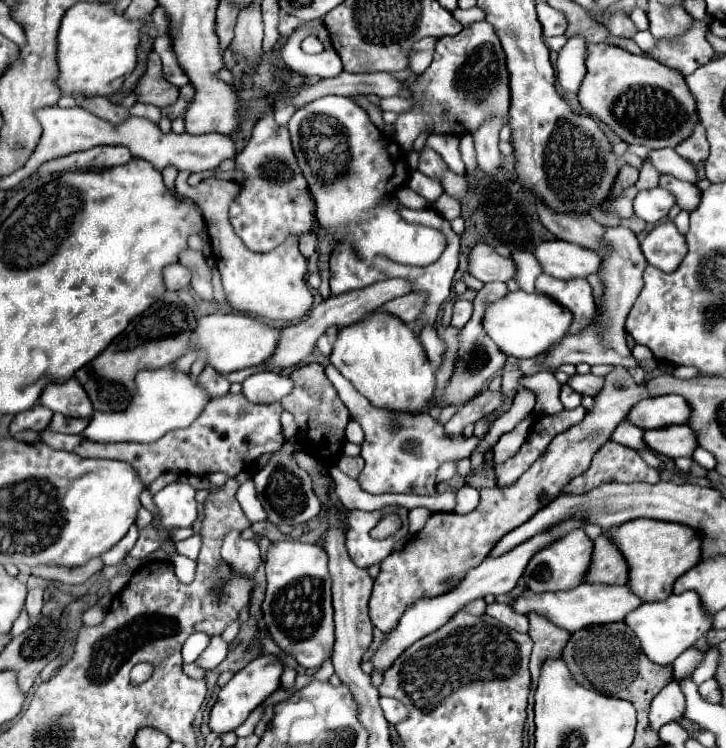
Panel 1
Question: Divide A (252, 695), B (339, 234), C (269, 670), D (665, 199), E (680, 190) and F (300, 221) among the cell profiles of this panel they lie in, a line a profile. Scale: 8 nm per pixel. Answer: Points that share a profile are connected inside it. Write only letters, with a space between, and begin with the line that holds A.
A C
B
D
E
F

